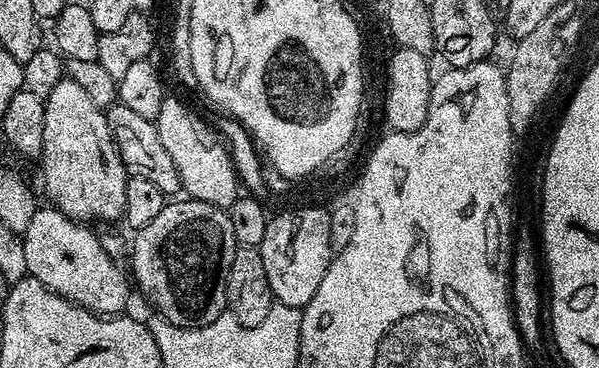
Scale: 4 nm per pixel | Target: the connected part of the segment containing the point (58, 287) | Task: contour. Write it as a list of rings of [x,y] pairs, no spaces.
[[[54,208],[46,209],[36,209],[33,220],[29,220],[29,228],[21,234],[28,275],[41,280],[45,288],[60,294],[65,300],[76,302],[95,314],[122,315],[127,306],[127,282],[129,286],[124,267],[105,252],[99,243],[99,234],[91,231],[90,225],[66,218]]]

